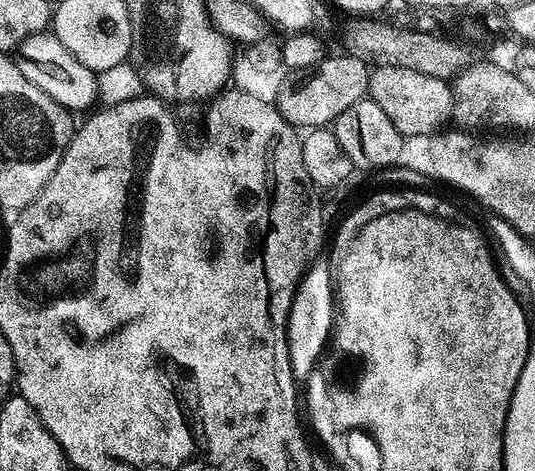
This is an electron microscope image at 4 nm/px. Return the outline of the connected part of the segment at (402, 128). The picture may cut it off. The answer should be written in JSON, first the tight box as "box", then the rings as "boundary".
{"box":[367,66,453,137],"boundary":[[[374,66],[369,76],[367,95],[375,101],[375,105],[379,105],[379,109],[383,109],[383,113],[387,113],[387,121],[395,125],[395,129],[402,137],[440,132],[446,126],[444,123],[450,122],[453,114],[453,93],[450,84],[444,79],[424,76],[423,73],[417,73],[412,69]]]}

